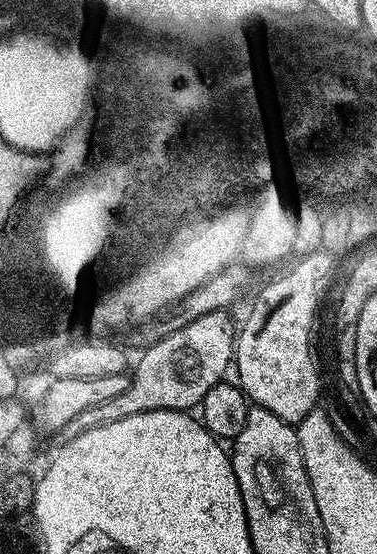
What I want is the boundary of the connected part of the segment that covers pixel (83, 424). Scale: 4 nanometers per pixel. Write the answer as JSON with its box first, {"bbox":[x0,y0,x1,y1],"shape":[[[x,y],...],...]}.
{"bbox":[61,309,236,439],"shape":[[[217,309],[208,315],[200,315],[200,319],[176,331],[159,336],[155,345],[143,351],[134,373],[132,369],[128,391],[80,411],[76,419],[61,429],[61,436],[66,439],[78,437],[97,425],[153,409],[190,411],[193,405],[194,408],[201,406],[204,395],[208,395],[215,383],[227,376],[226,368],[229,365],[231,368],[236,353],[236,325],[230,322],[230,315],[229,312]]]}

